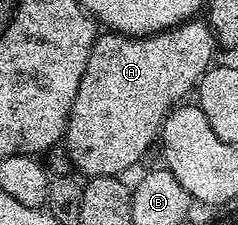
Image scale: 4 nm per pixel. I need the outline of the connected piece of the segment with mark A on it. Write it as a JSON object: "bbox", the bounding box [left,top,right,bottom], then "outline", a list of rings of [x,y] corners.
{"bbox":[63,17,218,176],"outline":[[[193,17],[186,23],[179,23],[169,31],[157,35],[122,35],[119,33],[97,34],[96,43],[88,52],[86,73],[74,105],[68,114],[68,125],[64,129],[63,146],[68,146],[68,155],[81,176],[94,175],[123,176],[159,140],[160,128],[168,112],[181,102],[188,90],[195,88],[204,72],[213,66],[212,54],[218,51],[216,36],[203,18]]]}

